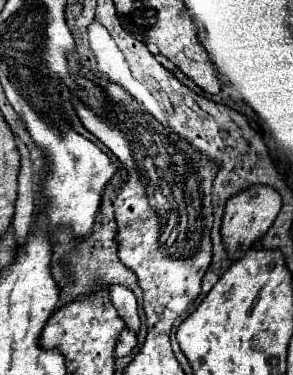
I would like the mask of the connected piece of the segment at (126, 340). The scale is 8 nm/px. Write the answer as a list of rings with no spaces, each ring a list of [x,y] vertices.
[[[124,328],[118,334],[118,342],[116,342],[116,358],[122,358],[126,354],[130,354],[130,350],[136,346],[136,334],[130,328]]]

